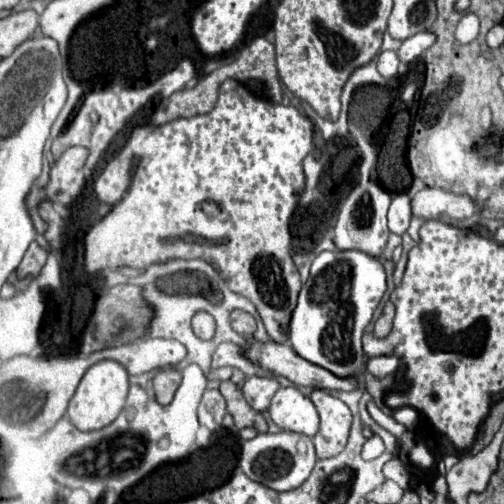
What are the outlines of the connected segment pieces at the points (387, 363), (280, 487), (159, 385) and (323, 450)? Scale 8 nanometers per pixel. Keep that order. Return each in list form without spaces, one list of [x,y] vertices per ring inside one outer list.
[[[378,356],[378,358],[370,358],[366,364],[366,370],[374,376],[374,378],[386,378],[390,374],[394,374],[398,368],[398,358],[396,356]]]
[[[278,432],[278,434],[258,434],[256,438],[252,440],[246,440],[242,444],[242,456],[240,456],[240,468],[244,470],[244,474],[254,480],[254,482],[260,482],[276,492],[288,492],[288,490],[294,490],[298,486],[302,486],[302,482],[310,476],[312,468],[314,468],[314,462],[316,462],[316,456],[314,452],[310,450],[306,456],[300,456],[298,454],[298,448],[296,444],[300,442],[300,434],[296,432]]]
[[[162,370],[154,376],[154,394],[160,404],[170,404],[176,388],[180,386],[180,372],[178,370]]]
[[[312,390],[310,400],[320,414],[320,430],[312,438],[318,458],[330,458],[344,450],[352,424],[350,408],[326,390]]]

